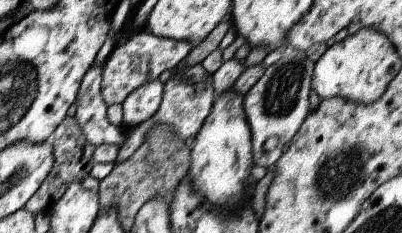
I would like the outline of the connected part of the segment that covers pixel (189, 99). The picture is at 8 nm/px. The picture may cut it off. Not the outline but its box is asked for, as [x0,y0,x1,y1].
[116,62,214,163]

